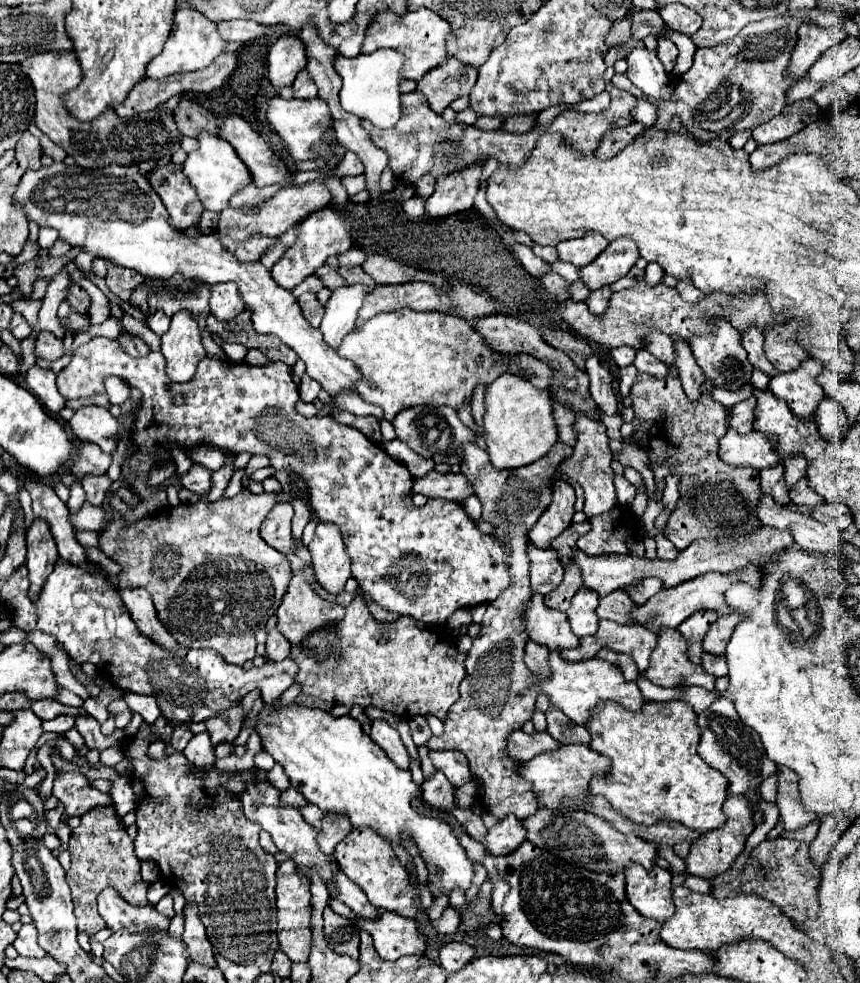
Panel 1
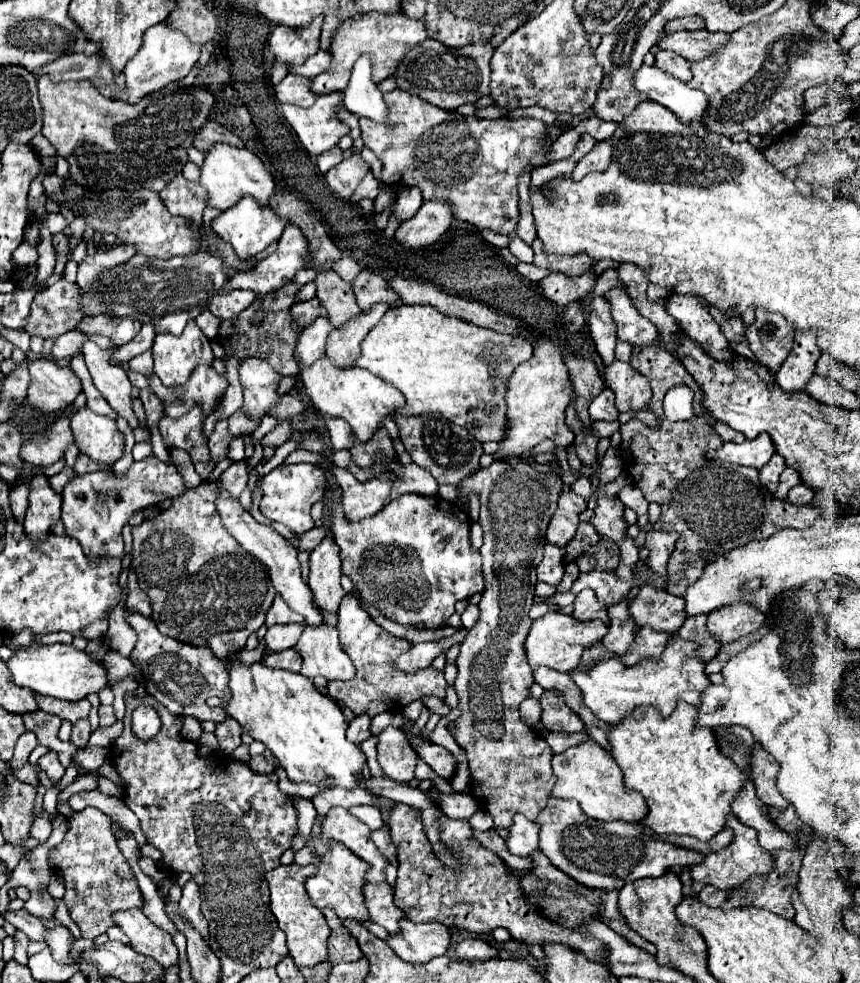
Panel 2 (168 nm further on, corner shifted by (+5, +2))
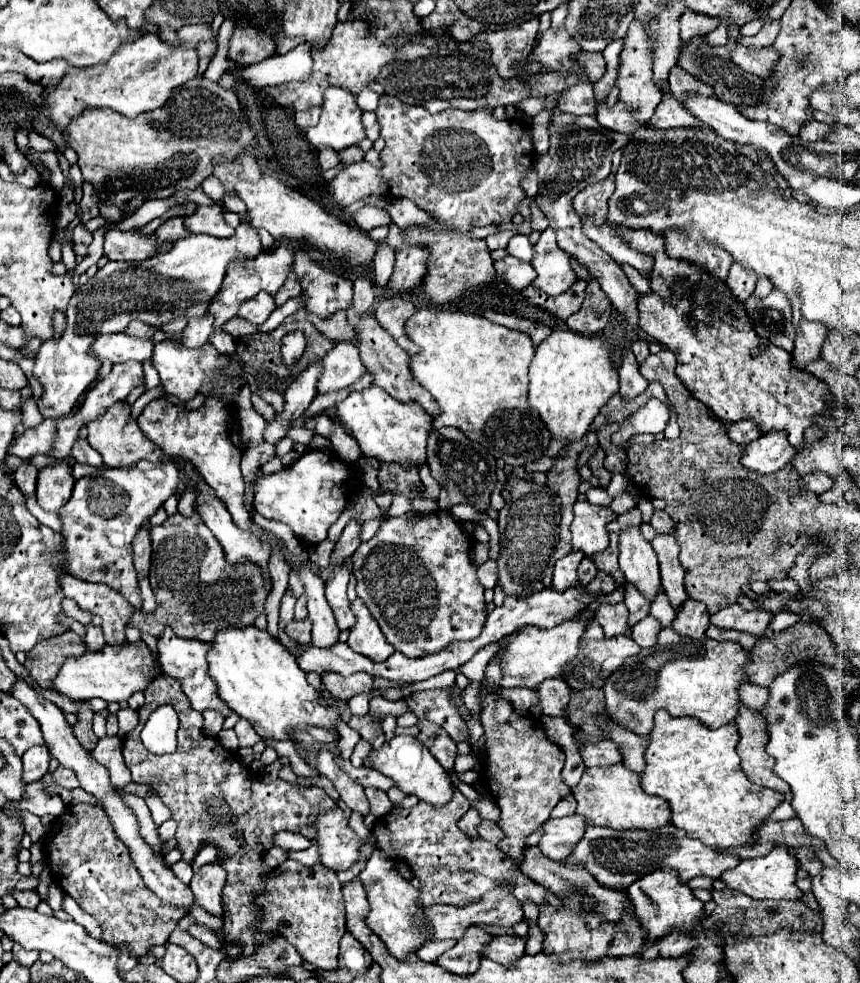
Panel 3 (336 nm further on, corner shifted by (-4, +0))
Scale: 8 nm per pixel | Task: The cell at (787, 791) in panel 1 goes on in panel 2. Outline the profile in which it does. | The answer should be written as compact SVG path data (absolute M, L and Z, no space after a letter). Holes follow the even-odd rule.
M755 744L749 758L751 758L749 760L749 768L751 768L749 776L755 784L759 800L763 800L767 806L775 806L775 808L789 806L789 802L779 794L779 790L775 786L775 776L777 776L779 764L773 760L773 756L769 756L769 752L765 752L759 744Z

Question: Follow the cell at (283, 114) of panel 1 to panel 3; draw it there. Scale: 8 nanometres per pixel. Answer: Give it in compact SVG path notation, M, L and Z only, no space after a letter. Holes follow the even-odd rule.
M330 86L324 92L322 116L316 126L308 128L306 138L314 148L330 146L340 152L366 138L360 116L362 112L356 106L356 94Z

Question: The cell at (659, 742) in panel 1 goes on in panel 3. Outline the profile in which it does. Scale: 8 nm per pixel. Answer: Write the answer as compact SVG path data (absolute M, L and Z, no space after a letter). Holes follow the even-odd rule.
M658 710L644 752L646 768L640 774L642 790L664 798L672 808L672 824L712 848L750 844L756 826L784 800L776 790L748 780L742 772L736 744L736 724L710 730L694 722L694 718L672 718L666 710Z

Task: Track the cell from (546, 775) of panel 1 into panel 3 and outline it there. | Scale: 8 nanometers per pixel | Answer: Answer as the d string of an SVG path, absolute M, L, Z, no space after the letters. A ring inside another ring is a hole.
M624 764L586 768L578 786L572 788L572 796L578 802L576 814L584 816L588 824L608 826L616 830L628 828L658 828L670 824L670 806L664 798L650 796L638 786L638 774Z

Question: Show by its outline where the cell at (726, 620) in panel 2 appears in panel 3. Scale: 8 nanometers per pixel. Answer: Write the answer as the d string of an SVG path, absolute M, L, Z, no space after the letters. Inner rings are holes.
M738 604L726 606L720 612L710 616L710 622L718 628L726 628L726 630L740 630L752 636L764 636L768 624L772 620L772 614L756 608L756 610L744 610Z

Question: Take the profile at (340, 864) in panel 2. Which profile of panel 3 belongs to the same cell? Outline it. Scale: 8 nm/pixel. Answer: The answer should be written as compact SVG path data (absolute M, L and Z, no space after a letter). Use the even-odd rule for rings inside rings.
M374 848L372 856L366 860L366 866L358 874L358 878L366 890L366 900L370 906L364 920L382 938L382 942L396 958L406 958L406 954L414 952L420 944L426 942L426 938L418 938L418 930L410 926L410 914L418 914L416 888L394 870L392 858L388 858L380 848Z

